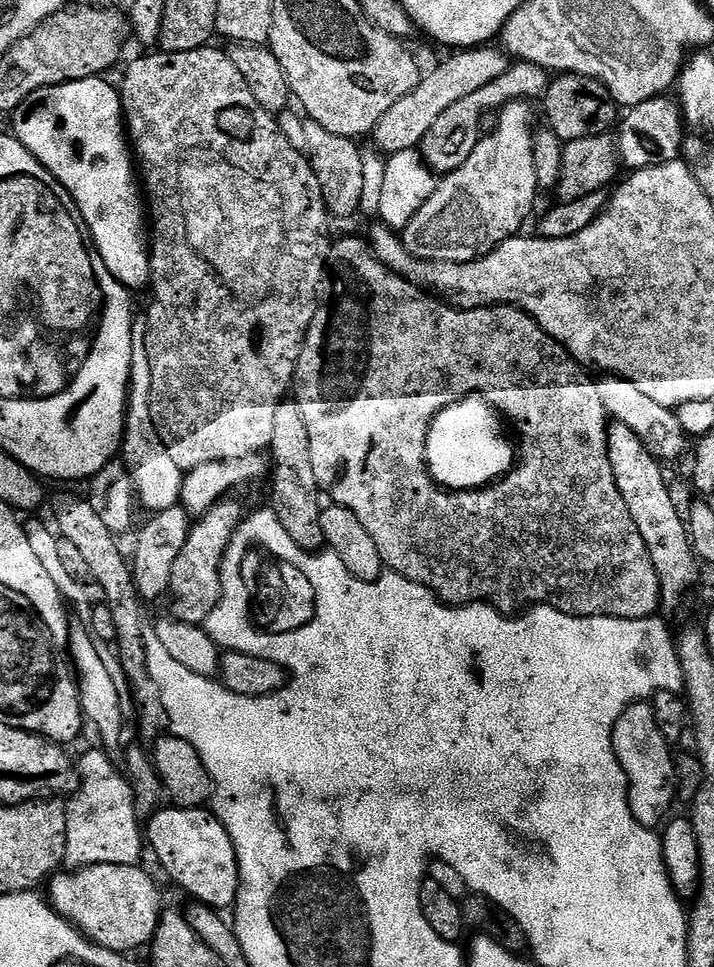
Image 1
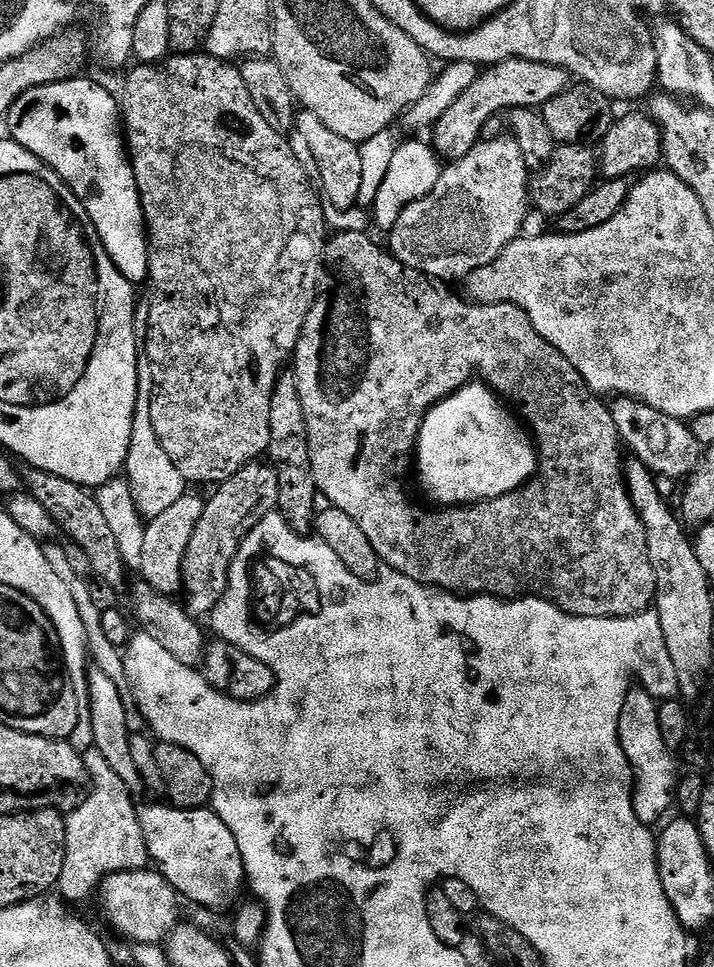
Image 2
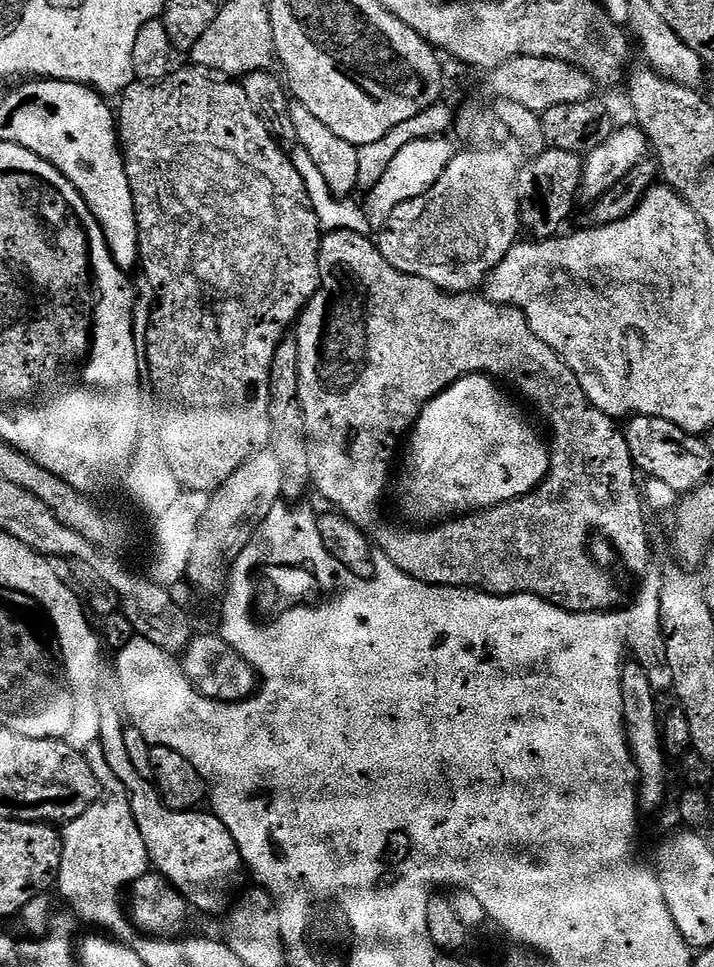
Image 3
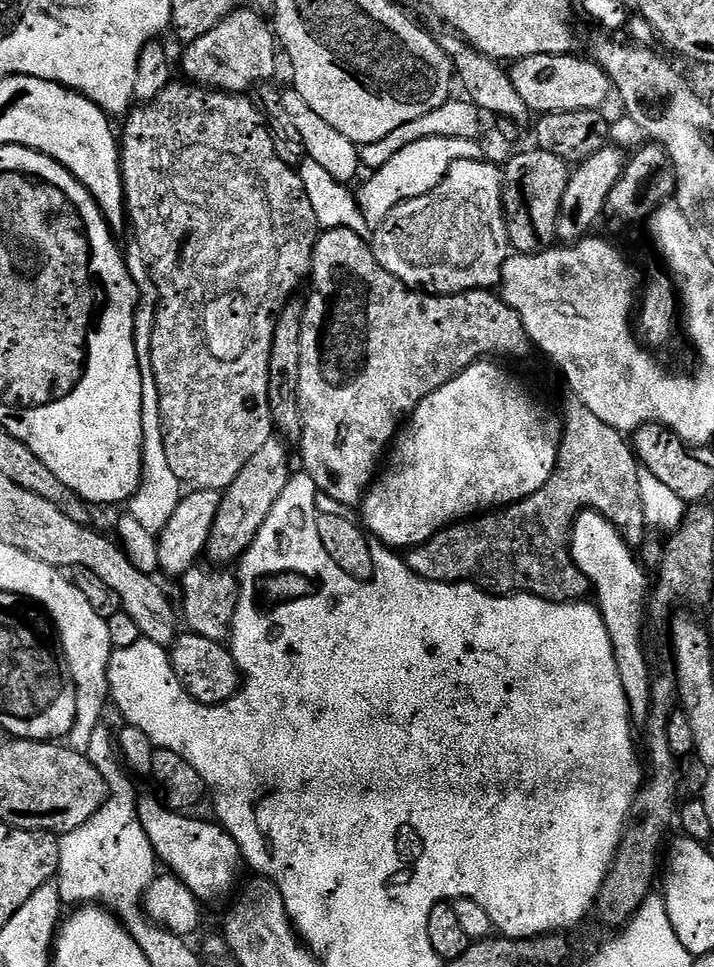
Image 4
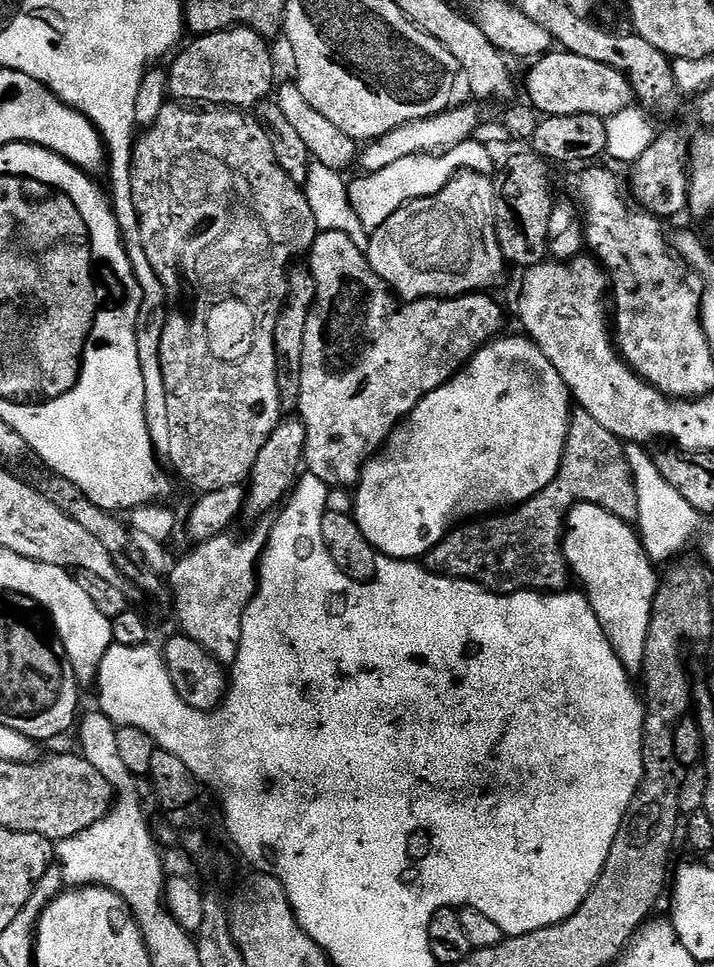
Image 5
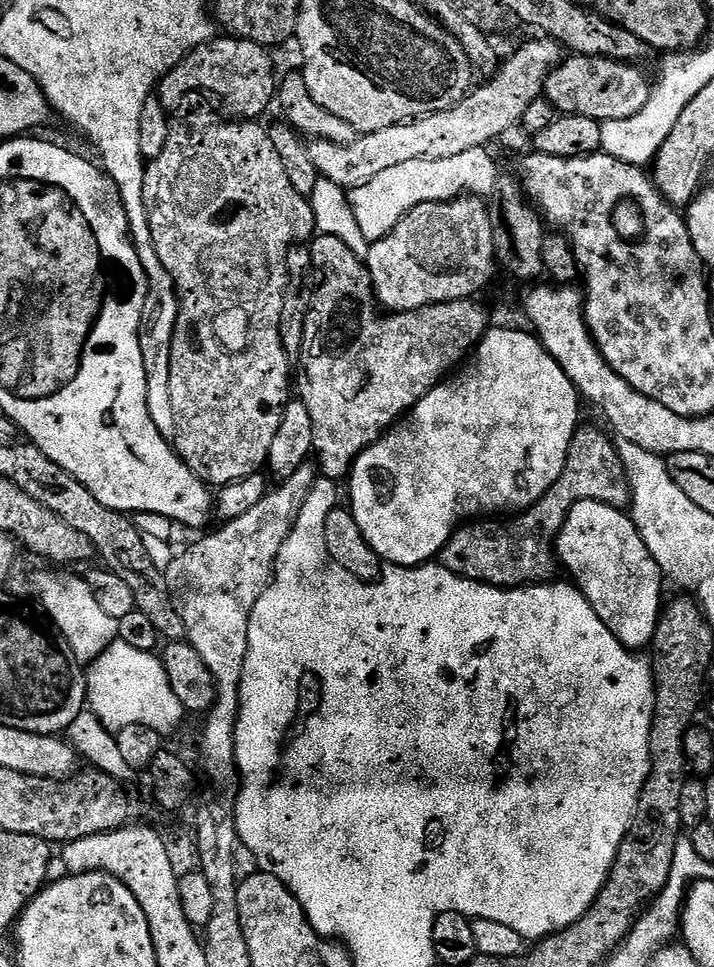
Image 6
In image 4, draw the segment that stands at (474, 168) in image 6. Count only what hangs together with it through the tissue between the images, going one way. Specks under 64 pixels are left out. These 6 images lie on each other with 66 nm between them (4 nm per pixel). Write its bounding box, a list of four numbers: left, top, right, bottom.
[358,137,486,229]

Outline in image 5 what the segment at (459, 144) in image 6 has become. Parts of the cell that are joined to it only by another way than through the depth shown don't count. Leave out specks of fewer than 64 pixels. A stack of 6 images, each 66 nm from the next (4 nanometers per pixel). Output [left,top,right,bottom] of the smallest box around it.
[358,107,480,173]

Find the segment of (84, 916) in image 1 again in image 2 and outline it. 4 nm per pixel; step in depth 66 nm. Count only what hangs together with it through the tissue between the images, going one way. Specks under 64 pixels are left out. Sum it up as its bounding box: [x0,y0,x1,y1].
[99,868,181,945]

